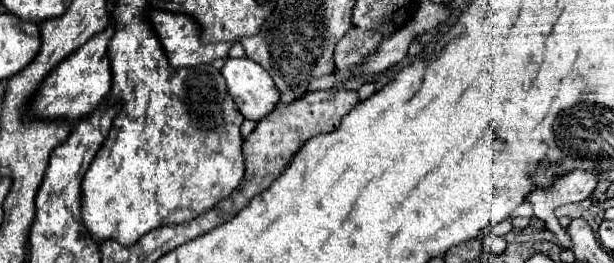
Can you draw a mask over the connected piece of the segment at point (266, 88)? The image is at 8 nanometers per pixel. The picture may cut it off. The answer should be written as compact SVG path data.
M229 58L221 70L227 92L247 120L263 120L279 102L279 92L267 70L249 58Z

